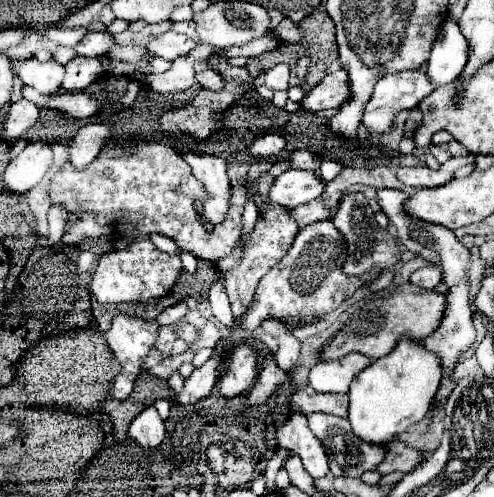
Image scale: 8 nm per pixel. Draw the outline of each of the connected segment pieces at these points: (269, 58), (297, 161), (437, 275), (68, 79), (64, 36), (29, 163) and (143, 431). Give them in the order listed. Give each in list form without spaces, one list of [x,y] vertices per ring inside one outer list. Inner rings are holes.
[[[322,2],[310,16],[306,16],[302,22],[298,22],[298,28],[304,32],[304,36],[302,36],[300,42],[294,42],[294,44],[278,42],[276,50],[264,52],[264,54],[260,54],[260,56],[246,60],[246,66],[244,66],[244,68],[250,72],[252,80],[256,80],[256,76],[258,76],[260,72],[266,72],[266,70],[274,68],[274,66],[280,64],[280,62],[282,62],[282,64],[288,64],[288,66],[294,70],[296,62],[298,62],[300,58],[304,58],[304,56],[310,58],[310,66],[308,66],[308,74],[306,74],[306,76],[310,78],[310,86],[316,86],[316,84],[326,76],[328,66],[338,58],[338,46],[336,46],[336,36],[334,36],[334,24],[332,24],[332,20],[330,20],[326,8],[324,8],[324,2]]]
[[[298,150],[298,152],[292,154],[292,168],[302,168],[302,170],[318,172],[320,170],[320,158],[314,156],[308,150]]]
[[[424,266],[424,268],[418,268],[412,276],[410,276],[410,282],[420,286],[420,288],[436,288],[440,282],[442,282],[442,268],[438,266]]]
[[[76,56],[66,64],[66,76],[62,82],[64,90],[84,90],[103,73],[102,64],[98,58],[82,58]]]
[[[52,28],[42,34],[54,40],[54,44],[58,46],[76,46],[88,32],[88,28]]]
[[[30,142],[18,158],[14,158],[4,172],[6,186],[16,192],[24,194],[32,186],[36,186],[52,164],[52,148],[46,142]]]
[[[146,408],[144,412],[140,412],[132,424],[130,424],[130,430],[128,430],[128,436],[134,438],[140,446],[146,446],[146,448],[156,448],[160,446],[162,438],[164,438],[164,422],[160,420],[156,408]]]

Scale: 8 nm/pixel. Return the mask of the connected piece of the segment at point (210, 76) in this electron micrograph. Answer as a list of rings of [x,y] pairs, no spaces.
[[[204,70],[204,72],[196,72],[196,82],[200,86],[206,88],[222,88],[224,80],[220,78],[220,74],[216,70]]]

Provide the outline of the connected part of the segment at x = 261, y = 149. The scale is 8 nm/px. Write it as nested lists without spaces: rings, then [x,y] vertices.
[[[264,134],[264,136],[258,136],[254,140],[254,144],[250,146],[250,154],[258,160],[262,158],[276,158],[284,152],[284,146],[286,146],[286,140],[278,134]]]

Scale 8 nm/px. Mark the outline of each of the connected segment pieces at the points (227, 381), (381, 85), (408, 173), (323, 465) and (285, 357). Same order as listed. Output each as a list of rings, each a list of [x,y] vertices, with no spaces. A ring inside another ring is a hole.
[[[246,344],[236,346],[230,356],[226,370],[220,370],[218,388],[222,396],[238,396],[252,388],[258,376],[258,354]]]
[[[402,70],[382,76],[374,88],[374,96],[364,108],[366,128],[384,134],[400,110],[414,108],[432,92],[434,86],[426,70]]]
[[[468,154],[462,158],[450,158],[446,164],[442,164],[440,170],[432,170],[428,166],[416,166],[416,168],[398,168],[396,170],[396,178],[400,182],[404,182],[406,186],[422,186],[422,188],[434,188],[434,186],[442,186],[448,180],[452,180],[454,170],[458,170],[460,166],[476,164],[476,156]]]
[[[292,412],[290,420],[278,428],[278,444],[296,452],[313,479],[323,477],[329,472],[327,454],[320,440],[308,428],[306,416],[302,412]]]
[[[266,320],[264,324],[262,324],[262,328],[268,332],[268,334],[272,334],[272,336],[276,336],[278,338],[278,344],[280,344],[280,348],[278,348],[278,352],[276,352],[276,362],[278,362],[278,366],[284,370],[284,372],[290,372],[292,368],[294,368],[294,364],[296,364],[296,360],[298,360],[298,354],[300,354],[300,340],[296,340],[290,332],[286,332],[278,322],[274,322],[274,320]]]

